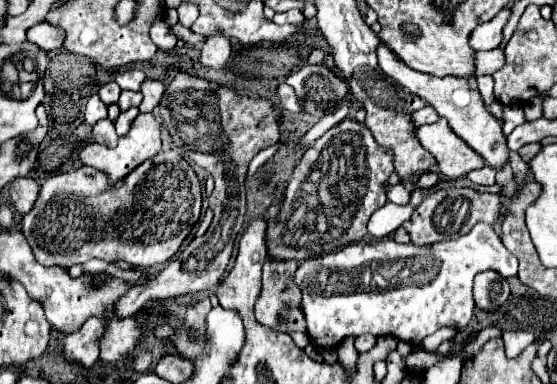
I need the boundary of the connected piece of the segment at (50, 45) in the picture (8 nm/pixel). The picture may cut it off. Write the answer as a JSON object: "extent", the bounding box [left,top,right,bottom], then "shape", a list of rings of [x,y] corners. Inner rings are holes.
{"extent":[27,22,65,50],"shape":[[[49,22],[35,24],[33,28],[27,30],[27,40],[37,44],[43,50],[61,48],[63,38],[65,38],[65,32],[61,28],[57,28],[57,26],[53,26],[53,24],[49,24]]]}

